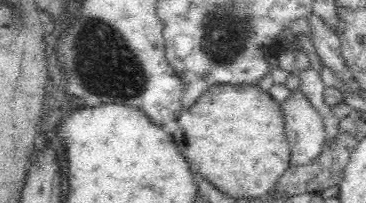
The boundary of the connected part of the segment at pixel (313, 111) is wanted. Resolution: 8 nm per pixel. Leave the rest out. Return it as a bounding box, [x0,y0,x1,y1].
[280,90,326,167]

